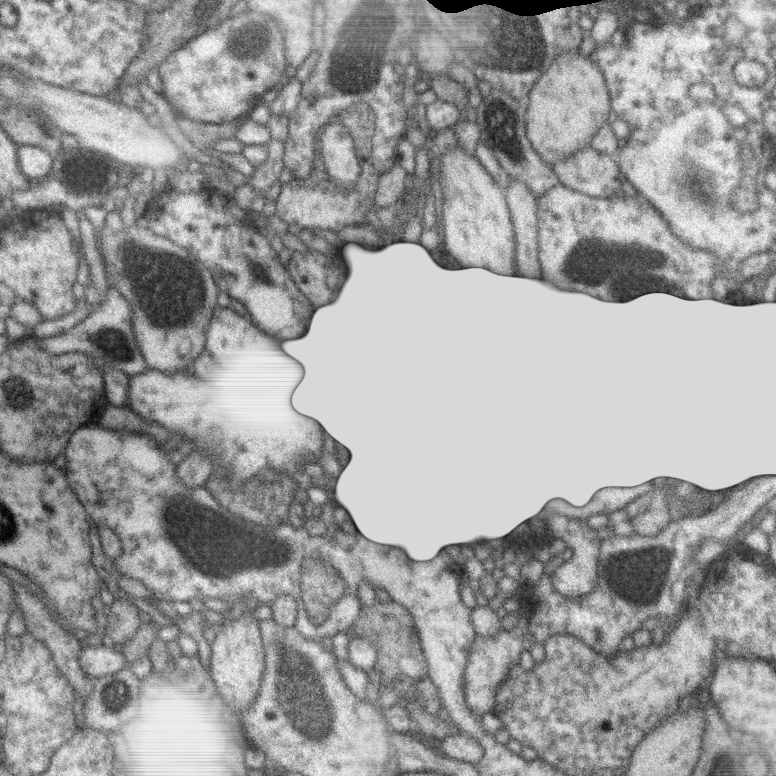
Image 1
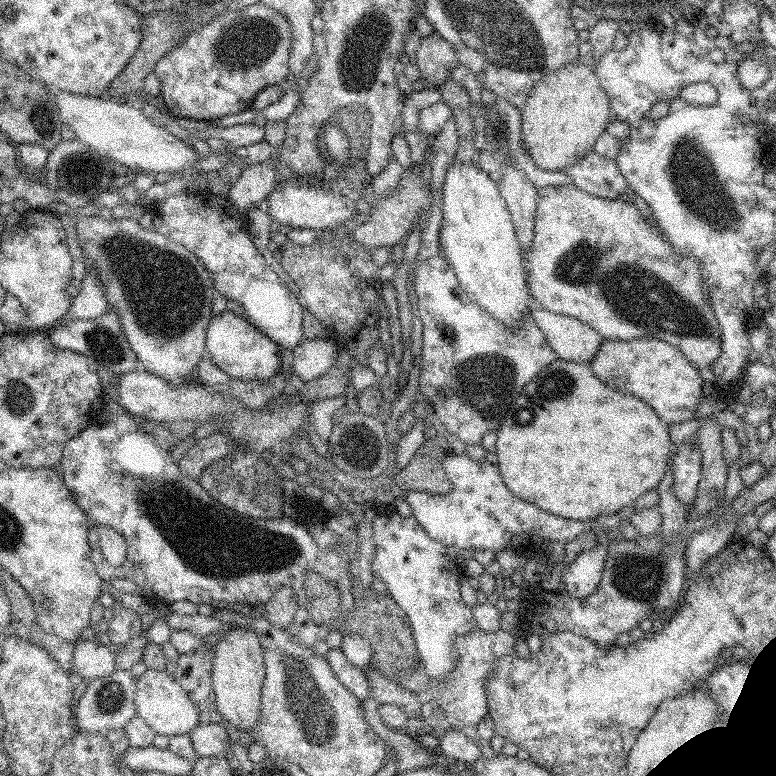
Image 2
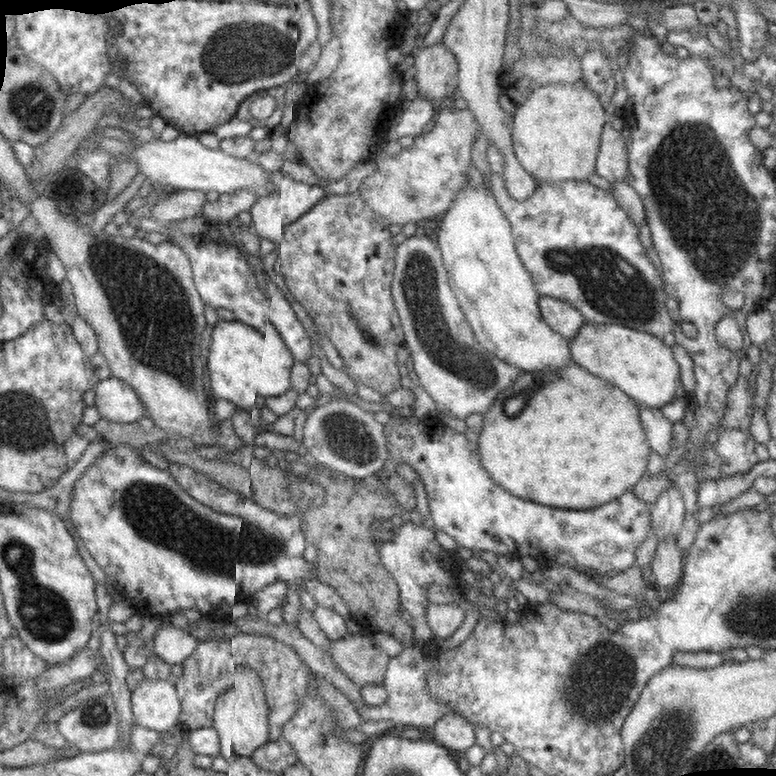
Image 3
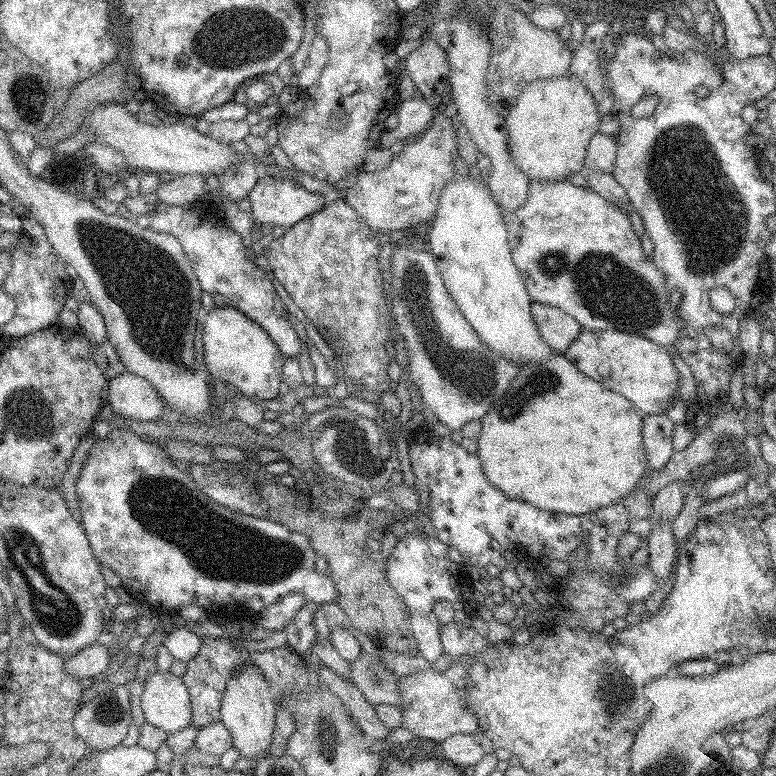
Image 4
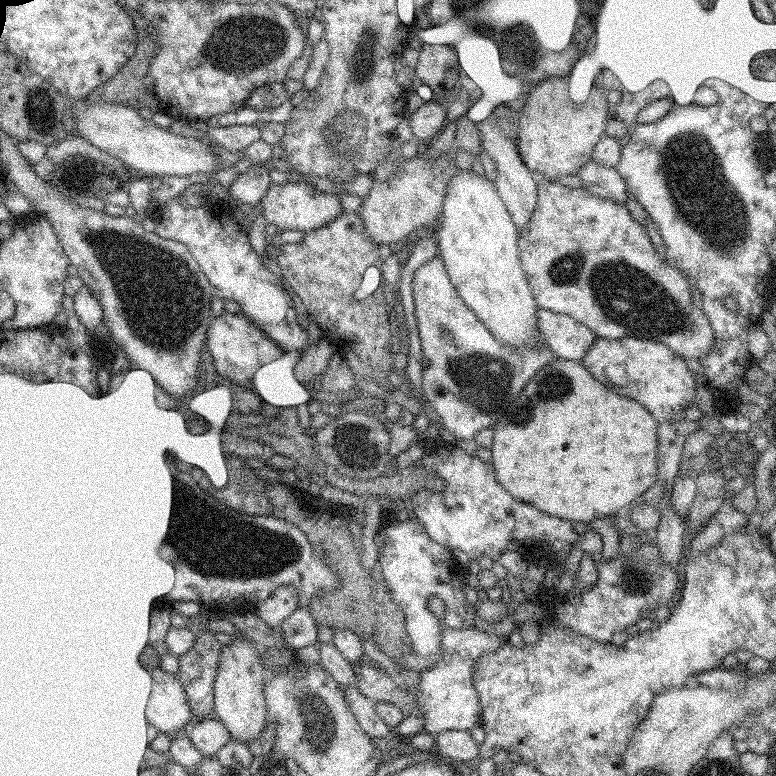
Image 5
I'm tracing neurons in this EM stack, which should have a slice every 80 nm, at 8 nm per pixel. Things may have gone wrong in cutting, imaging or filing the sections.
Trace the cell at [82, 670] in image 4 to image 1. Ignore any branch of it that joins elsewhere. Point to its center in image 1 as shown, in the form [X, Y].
[97, 661]

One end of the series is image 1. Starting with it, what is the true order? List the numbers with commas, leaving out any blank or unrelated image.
1, 2, 5, 4, 3

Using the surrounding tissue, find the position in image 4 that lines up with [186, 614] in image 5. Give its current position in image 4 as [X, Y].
[194, 620]

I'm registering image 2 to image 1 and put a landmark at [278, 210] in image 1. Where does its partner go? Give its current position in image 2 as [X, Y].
[278, 210]

